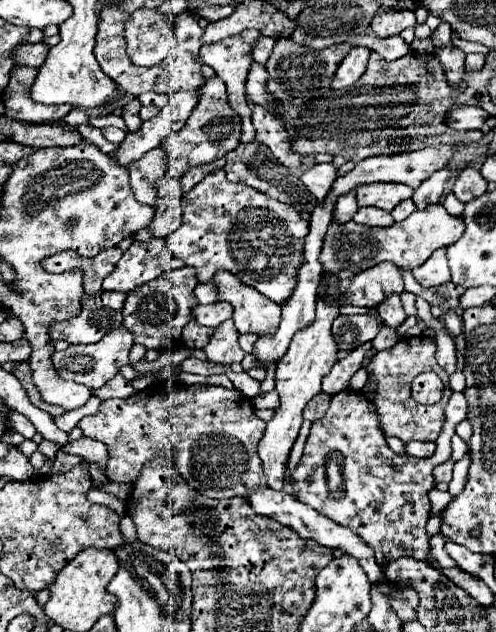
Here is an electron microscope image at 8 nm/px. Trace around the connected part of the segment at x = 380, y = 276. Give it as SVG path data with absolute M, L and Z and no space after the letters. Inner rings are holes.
M379 263L353 277L349 283L349 291L343 293L343 299L349 305L373 309L391 293L403 293L401 271L397 265Z

